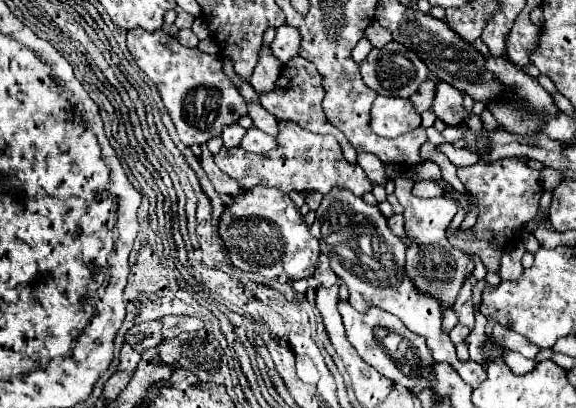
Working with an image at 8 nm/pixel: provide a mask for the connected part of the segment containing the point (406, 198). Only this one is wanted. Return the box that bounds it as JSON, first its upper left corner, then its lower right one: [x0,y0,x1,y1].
[395,177,475,309]

